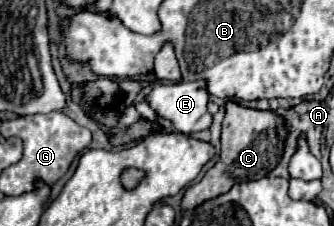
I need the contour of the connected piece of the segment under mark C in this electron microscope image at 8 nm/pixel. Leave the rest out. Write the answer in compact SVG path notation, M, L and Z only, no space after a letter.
M234 101L226 103L226 115L222 123L222 147L220 147L220 161L206 171L200 183L186 189L182 197L182 209L194 209L208 199L214 199L226 193L238 181L254 181L262 179L276 167L282 157L282 147L286 139L286 125L284 119L272 111L256 111L242 107Z

